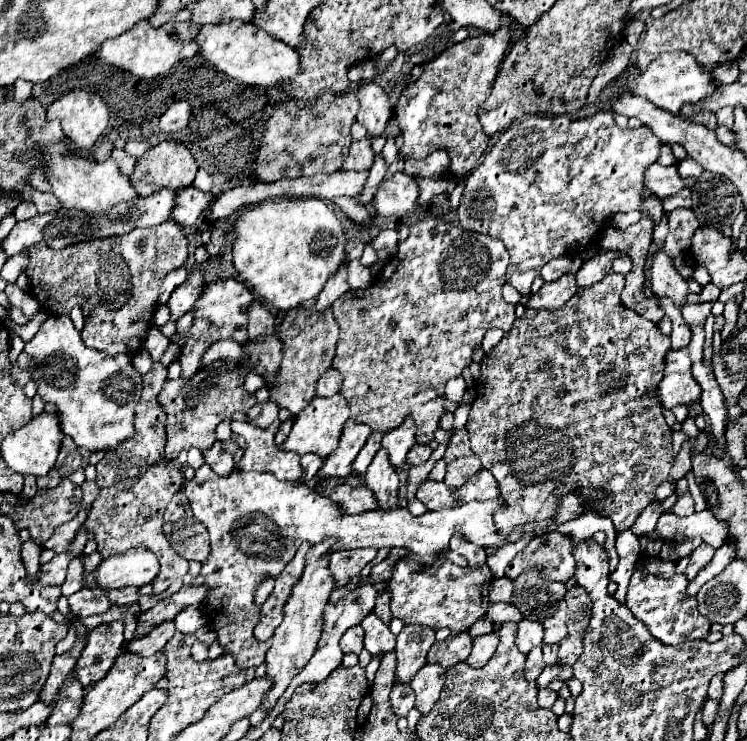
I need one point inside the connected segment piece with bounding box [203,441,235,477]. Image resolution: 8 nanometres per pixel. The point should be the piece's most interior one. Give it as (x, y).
(222, 463)

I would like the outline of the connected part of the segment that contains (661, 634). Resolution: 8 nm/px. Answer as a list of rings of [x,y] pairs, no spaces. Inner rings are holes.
[[[637,567],[635,573],[631,575],[625,603],[631,609],[631,613],[647,625],[651,635],[665,645],[677,645],[691,639],[703,639],[709,633],[711,623],[707,621],[707,617],[703,617],[697,611],[697,599],[693,597],[689,599],[685,595],[685,587],[687,587],[685,575],[673,575],[671,579],[665,579],[665,577],[655,577],[647,573],[645,567]]]

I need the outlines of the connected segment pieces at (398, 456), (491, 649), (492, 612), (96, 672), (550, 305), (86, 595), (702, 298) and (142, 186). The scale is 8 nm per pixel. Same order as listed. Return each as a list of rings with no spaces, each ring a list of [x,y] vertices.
[[[407,415],[397,429],[385,433],[381,441],[381,447],[387,451],[391,465],[401,465],[405,461],[407,451],[413,445],[415,445],[415,421],[411,415]]]
[[[489,633],[489,635],[479,635],[473,639],[473,647],[471,647],[471,653],[467,657],[467,663],[471,667],[483,667],[491,655],[495,653],[495,647],[499,643],[499,637],[497,633]]]
[[[491,603],[491,605],[487,607],[485,617],[487,617],[491,623],[505,623],[505,621],[515,621],[515,623],[519,623],[519,621],[523,619],[521,611],[519,611],[515,605],[511,605],[511,603]]]
[[[101,623],[89,633],[87,645],[75,667],[77,679],[85,689],[107,675],[115,657],[121,653],[123,643],[123,623]]]
[[[565,273],[557,281],[543,285],[539,289],[539,293],[535,293],[529,299],[527,307],[531,307],[531,309],[559,309],[577,293],[577,289],[579,287],[577,287],[575,273]]]
[[[83,587],[69,597],[69,605],[75,615],[85,619],[85,617],[93,617],[93,615],[101,615],[101,613],[109,611],[111,601],[103,589]]]
[[[712,283],[707,284],[703,287],[699,293],[699,302],[716,302],[721,293],[721,289]]]
[[[163,141],[137,159],[129,181],[141,197],[149,197],[159,189],[185,189],[195,173],[197,163],[189,149],[179,141]]]

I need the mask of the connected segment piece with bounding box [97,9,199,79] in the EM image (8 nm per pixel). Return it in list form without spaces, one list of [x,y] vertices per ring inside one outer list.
[[[183,9],[167,25],[161,25],[157,29],[149,25],[147,19],[139,21],[133,29],[121,33],[119,37],[107,39],[99,47],[97,57],[101,57],[103,63],[121,67],[141,79],[153,79],[157,75],[167,73],[175,63],[183,59],[191,59],[193,55],[199,53],[199,45],[195,45],[195,33],[199,33],[199,27],[191,21],[191,11]]]

